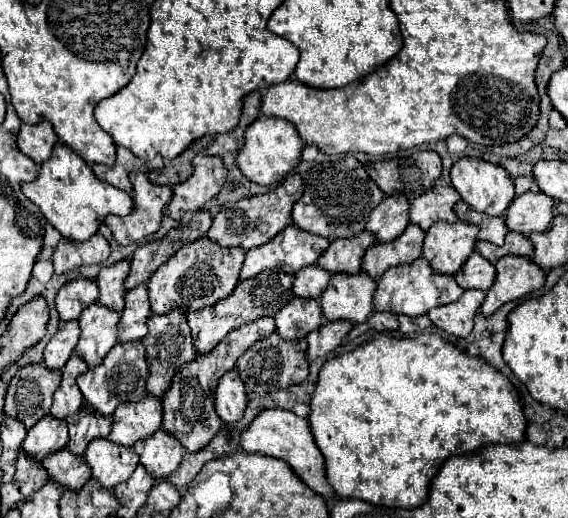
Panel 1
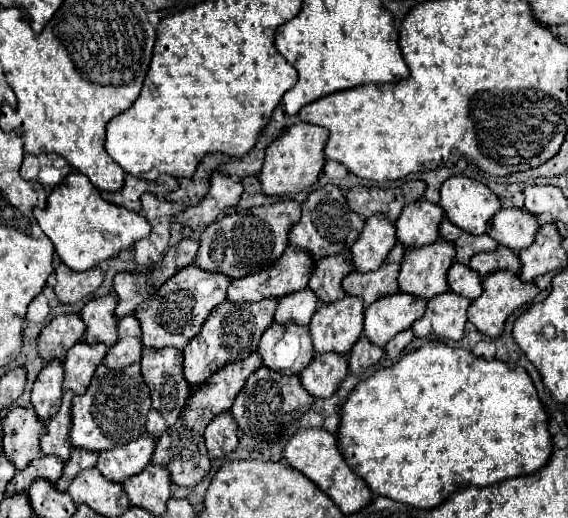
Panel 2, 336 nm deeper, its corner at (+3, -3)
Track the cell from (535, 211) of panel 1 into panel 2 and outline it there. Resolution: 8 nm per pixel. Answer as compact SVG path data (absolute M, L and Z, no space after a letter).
M501 208L491 220L491 234L499 244L519 252L533 244L539 222L523 208Z

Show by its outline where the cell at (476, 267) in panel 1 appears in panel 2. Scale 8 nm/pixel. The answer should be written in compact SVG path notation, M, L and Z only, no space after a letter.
M459 262L451 264L449 274L447 274L447 282L449 282L449 288L455 294L461 294L461 296L465 296L469 300L479 298L481 292L483 292L479 274L473 268L469 268L465 264L459 264Z

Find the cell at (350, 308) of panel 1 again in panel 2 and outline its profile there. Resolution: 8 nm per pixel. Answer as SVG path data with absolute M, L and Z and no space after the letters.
M357 296L321 304L309 324L315 350L347 354L363 332L363 310L365 306Z

